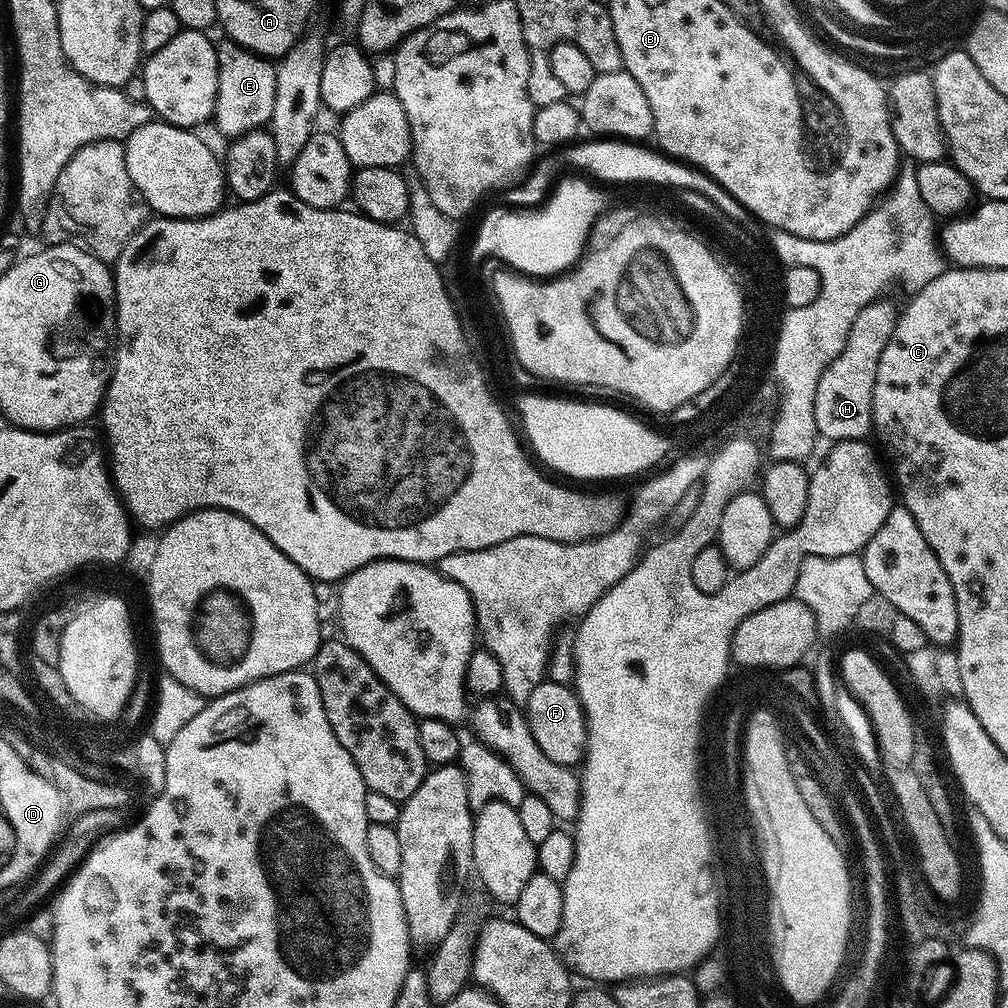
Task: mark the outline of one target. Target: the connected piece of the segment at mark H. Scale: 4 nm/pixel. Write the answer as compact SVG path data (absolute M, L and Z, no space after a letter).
M888 298L878 299L866 306L866 310L854 318L854 326L850 326L842 354L826 366L818 382L818 394L814 394L814 418L817 433L823 439L825 436L828 442L863 440L869 435L878 358L882 358L882 350L886 350L886 342L890 342L890 334L894 334L897 315L898 308Z

